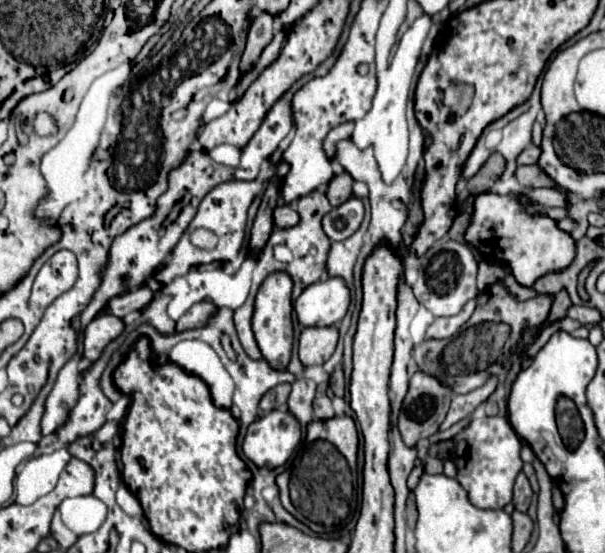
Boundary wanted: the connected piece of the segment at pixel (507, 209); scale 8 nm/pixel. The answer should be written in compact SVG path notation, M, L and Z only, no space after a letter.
M485 192L475 198L475 212L465 238L485 258L507 262L517 282L527 288L533 288L539 276L567 268L575 256L573 238L567 232L561 232L555 226L555 220L529 214L525 204L517 204L513 196L497 196L493 192Z

